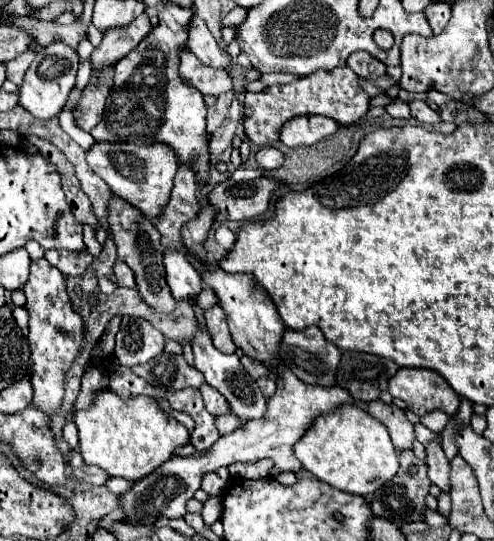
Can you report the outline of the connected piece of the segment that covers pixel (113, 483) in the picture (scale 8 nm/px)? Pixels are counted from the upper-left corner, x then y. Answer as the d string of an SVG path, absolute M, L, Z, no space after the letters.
M111 477L111 479L105 483L105 487L107 487L111 493L115 493L115 495L131 489L131 485L133 485L133 481L125 481L125 479L121 479L121 477Z

